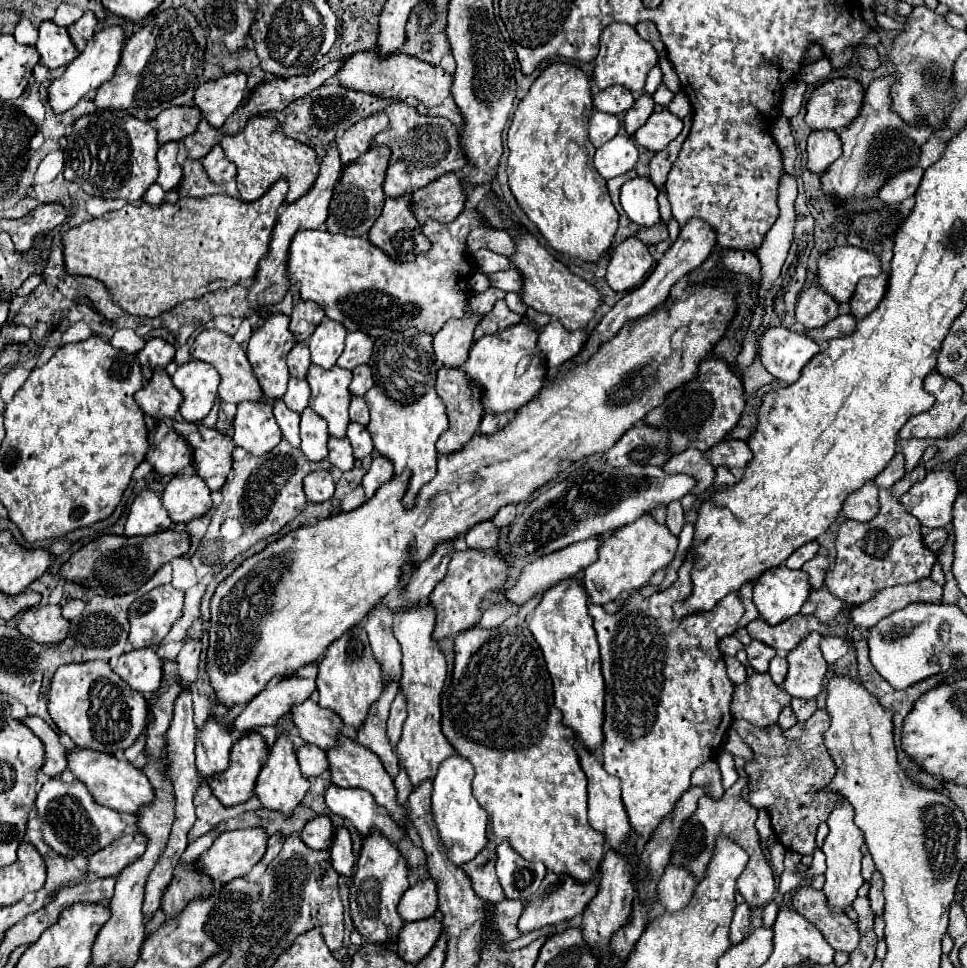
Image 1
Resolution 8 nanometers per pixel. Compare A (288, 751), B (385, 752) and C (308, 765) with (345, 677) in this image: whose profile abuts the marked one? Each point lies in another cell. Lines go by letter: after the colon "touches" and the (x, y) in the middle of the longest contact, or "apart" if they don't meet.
A: apart
B: touches (371, 704)
C: apart

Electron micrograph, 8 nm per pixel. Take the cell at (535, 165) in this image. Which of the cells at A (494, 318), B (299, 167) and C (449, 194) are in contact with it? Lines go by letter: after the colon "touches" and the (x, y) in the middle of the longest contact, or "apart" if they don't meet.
A: apart
B: apart
C: apart

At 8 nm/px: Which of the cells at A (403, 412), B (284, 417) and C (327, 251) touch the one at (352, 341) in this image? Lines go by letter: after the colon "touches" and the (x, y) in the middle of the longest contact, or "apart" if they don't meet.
A: touches (372, 350)
B: apart
C: touches (364, 332)

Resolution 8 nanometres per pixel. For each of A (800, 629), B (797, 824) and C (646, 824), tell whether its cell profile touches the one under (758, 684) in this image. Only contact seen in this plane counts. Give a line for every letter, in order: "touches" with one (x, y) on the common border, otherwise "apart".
A: apart
B: touches (753, 723)
C: touches (730, 704)

